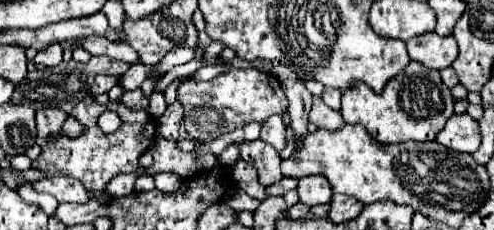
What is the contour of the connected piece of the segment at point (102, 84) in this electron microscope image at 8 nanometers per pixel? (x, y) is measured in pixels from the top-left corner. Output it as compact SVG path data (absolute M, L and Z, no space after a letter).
M96 76L94 86L92 86L92 94L108 94L116 86L116 82L118 82L116 76Z

